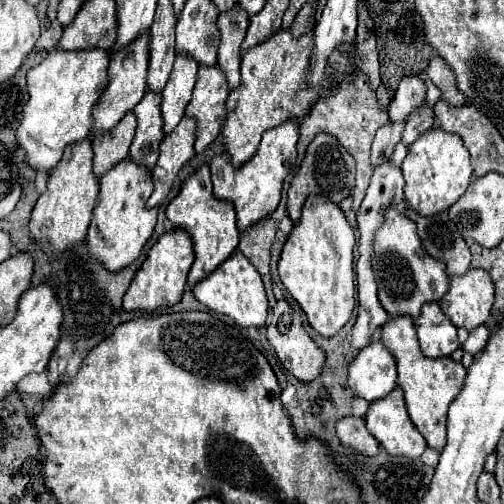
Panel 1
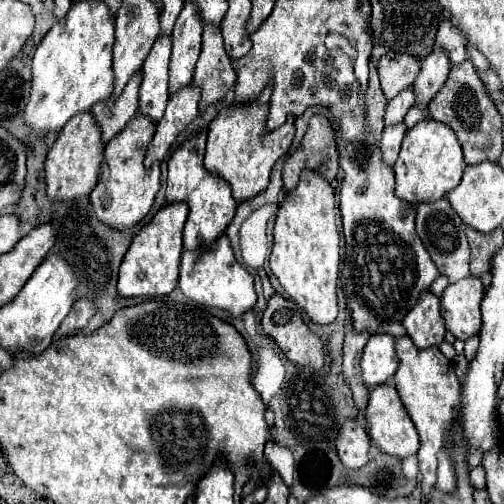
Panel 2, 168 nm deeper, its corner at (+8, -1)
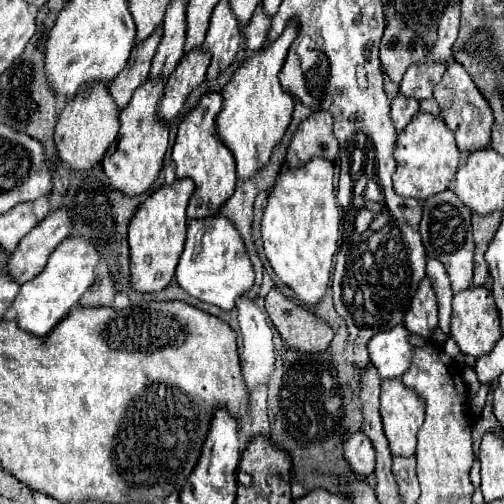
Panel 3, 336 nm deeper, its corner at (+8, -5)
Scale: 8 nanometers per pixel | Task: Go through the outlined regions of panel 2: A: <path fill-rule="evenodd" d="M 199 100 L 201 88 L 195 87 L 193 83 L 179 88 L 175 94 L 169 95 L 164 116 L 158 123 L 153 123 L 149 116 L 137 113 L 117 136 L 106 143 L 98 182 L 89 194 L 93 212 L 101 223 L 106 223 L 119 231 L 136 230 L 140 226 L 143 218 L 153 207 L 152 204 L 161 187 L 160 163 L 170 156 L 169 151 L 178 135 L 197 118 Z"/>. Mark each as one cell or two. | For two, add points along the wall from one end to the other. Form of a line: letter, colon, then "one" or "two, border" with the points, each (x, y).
A: two, border (157, 123), (147, 144), (143, 163), (146, 166), (150, 166), (154, 162), (159, 163)

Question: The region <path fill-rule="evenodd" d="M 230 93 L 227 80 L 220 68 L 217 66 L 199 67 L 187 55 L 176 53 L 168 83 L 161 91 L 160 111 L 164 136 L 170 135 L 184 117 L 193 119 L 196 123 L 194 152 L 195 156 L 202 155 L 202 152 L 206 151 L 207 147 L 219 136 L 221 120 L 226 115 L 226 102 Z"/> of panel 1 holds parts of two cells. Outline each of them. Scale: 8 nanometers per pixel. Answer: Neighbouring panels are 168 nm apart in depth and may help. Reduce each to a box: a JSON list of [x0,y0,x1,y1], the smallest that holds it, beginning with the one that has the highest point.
[[160,54,198,136],[185,67,230,156]]

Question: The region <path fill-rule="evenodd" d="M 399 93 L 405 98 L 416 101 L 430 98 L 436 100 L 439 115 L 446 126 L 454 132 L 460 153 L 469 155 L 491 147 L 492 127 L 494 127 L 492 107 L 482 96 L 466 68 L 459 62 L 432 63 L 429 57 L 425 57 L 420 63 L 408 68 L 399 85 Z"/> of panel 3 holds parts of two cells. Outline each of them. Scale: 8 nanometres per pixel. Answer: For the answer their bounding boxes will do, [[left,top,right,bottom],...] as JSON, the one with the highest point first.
[[399,57,446,101],[433,61,494,154]]

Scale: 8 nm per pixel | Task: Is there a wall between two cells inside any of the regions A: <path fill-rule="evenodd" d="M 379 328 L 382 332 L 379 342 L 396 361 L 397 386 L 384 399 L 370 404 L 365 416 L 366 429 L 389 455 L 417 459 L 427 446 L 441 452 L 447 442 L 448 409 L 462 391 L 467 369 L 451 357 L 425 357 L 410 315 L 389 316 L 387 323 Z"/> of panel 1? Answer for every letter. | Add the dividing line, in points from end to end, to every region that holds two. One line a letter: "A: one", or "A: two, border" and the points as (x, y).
A: two, border (397, 386), (403, 394), (407, 415), (427, 445)

